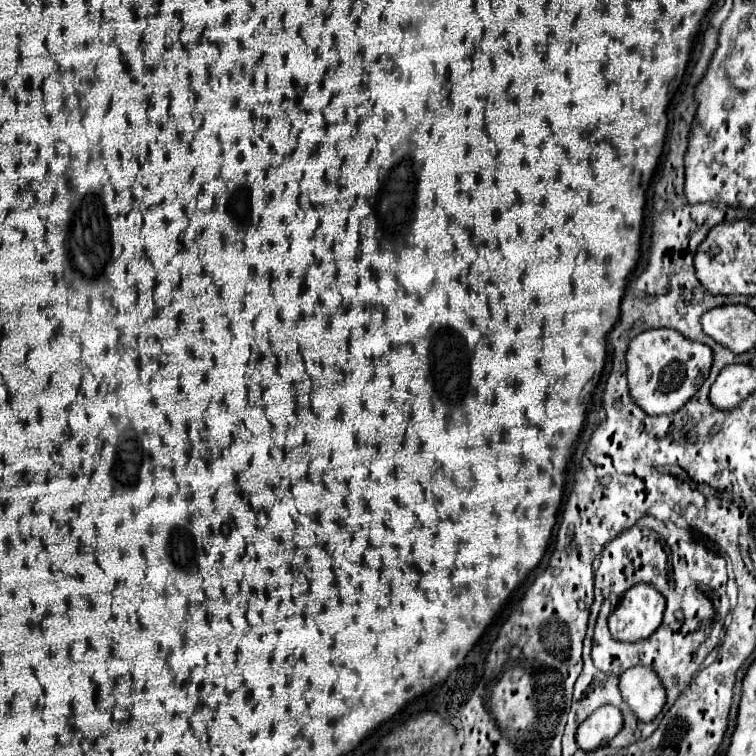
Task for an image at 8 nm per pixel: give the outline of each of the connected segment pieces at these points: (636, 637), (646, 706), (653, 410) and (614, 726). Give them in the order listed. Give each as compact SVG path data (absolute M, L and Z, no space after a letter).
M636 583L624 593L610 613L608 625L618 641L640 641L650 637L662 623L664 595L648 583Z
M636 665L620 675L620 691L640 721L652 721L666 703L666 689L648 665Z
M652 329L630 341L626 363L632 399L648 415L670 415L676 413L708 377L712 367L712 349L674 329Z
M604 705L596 709L580 727L576 733L576 741L584 751L592 751L600 745L610 743L618 731L624 725L622 711L614 705Z

